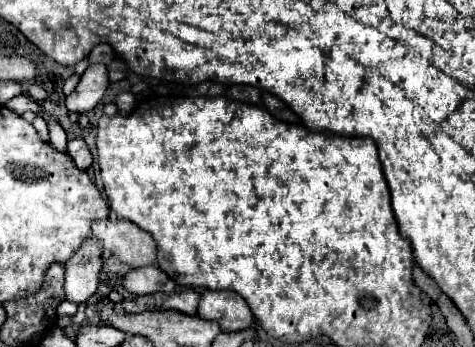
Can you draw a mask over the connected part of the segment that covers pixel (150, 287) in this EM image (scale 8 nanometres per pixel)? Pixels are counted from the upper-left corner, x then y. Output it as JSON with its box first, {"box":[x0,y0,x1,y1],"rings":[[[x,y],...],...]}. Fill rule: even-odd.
{"box":[125,266,177,294],"rings":[[[143,266],[137,270],[131,270],[125,278],[125,288],[133,294],[155,294],[165,292],[171,294],[177,290],[177,284],[157,266]]]}

